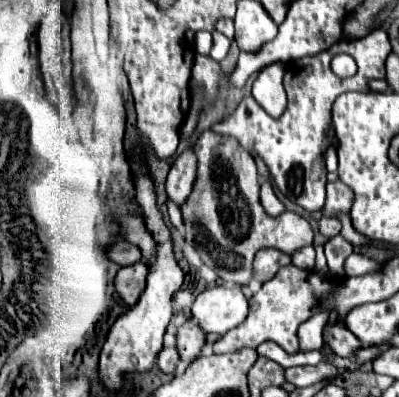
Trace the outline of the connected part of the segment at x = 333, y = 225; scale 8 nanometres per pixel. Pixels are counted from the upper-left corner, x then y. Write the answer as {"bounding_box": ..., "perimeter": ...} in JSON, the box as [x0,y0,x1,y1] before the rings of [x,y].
{"bounding_box":[318,217,340,237],"perimeter":[[[322,217],[318,223],[320,223],[320,233],[324,237],[334,237],[340,233],[340,221],[336,217]]]}

